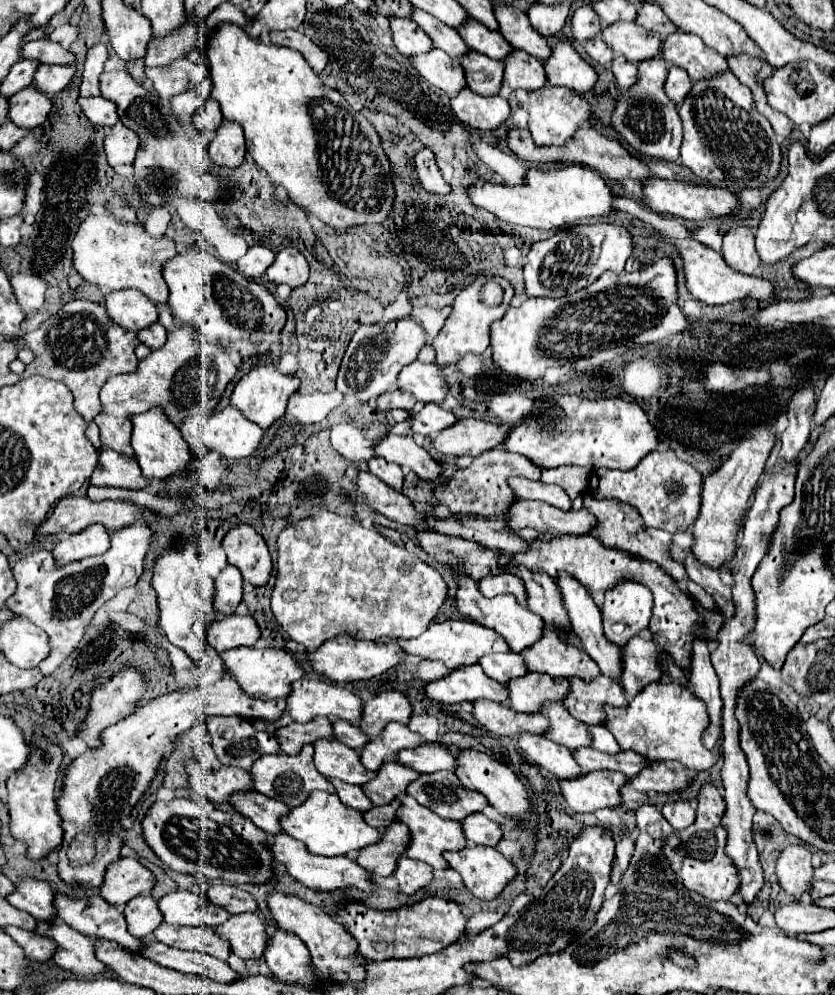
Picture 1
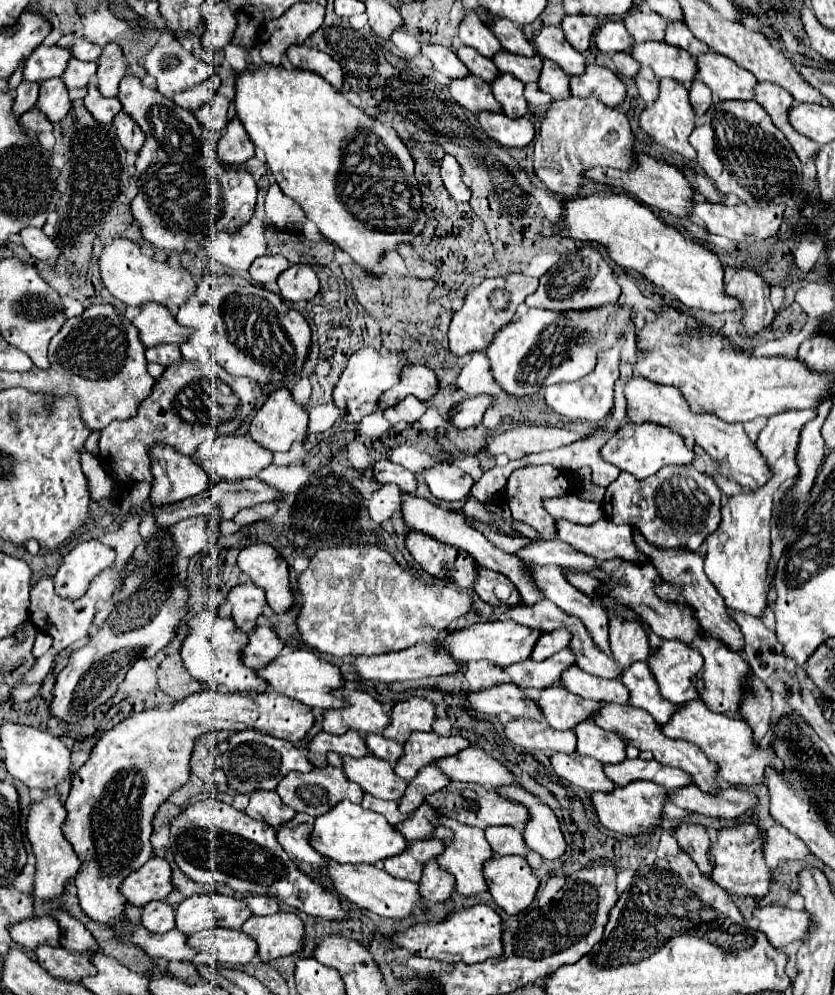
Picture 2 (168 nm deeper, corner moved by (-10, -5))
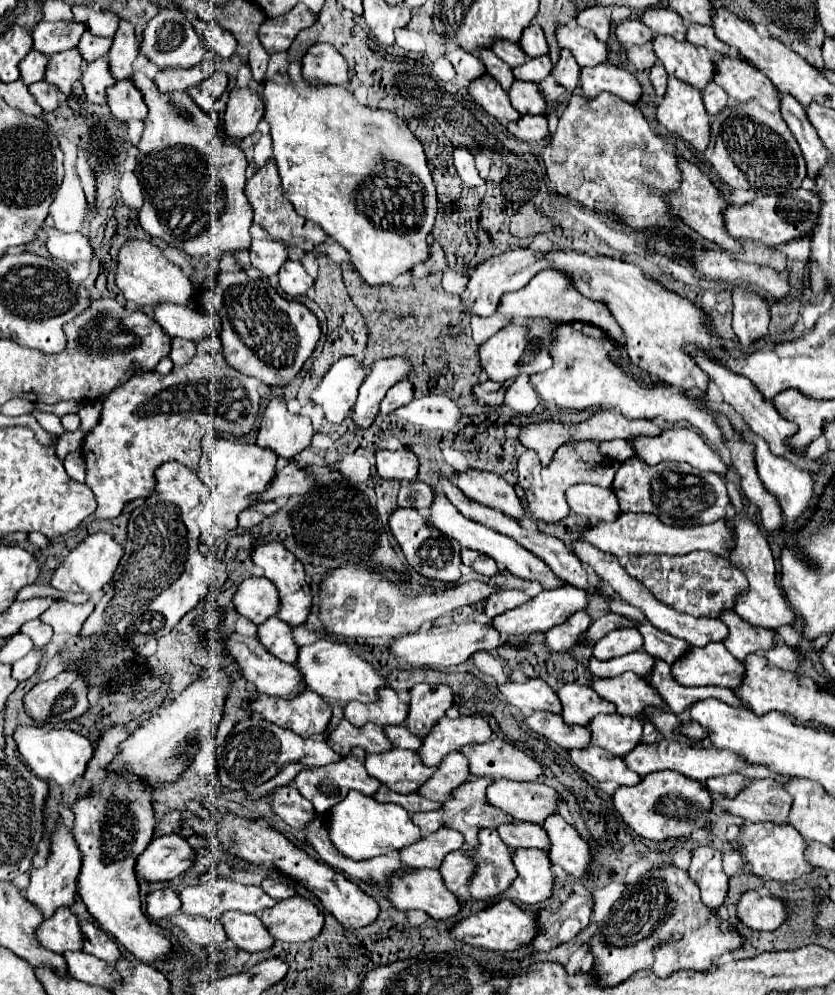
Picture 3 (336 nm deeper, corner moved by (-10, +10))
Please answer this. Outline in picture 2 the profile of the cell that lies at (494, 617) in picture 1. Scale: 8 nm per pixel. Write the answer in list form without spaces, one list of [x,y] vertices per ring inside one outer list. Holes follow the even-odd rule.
[[[558,629],[558,631],[552,631],[552,633],[544,633],[538,639],[538,643],[536,643],[534,651],[532,651],[532,659],[534,661],[548,659],[550,655],[566,649],[568,643],[570,643],[570,639],[572,639],[572,635],[566,629]]]

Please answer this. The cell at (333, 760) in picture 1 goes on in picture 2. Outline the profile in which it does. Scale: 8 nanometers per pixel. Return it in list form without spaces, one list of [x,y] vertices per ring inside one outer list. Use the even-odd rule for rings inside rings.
[[[374,755],[362,759],[344,757],[344,773],[366,793],[386,801],[398,801],[404,795],[404,789],[408,787],[408,781],[398,779],[390,763]]]

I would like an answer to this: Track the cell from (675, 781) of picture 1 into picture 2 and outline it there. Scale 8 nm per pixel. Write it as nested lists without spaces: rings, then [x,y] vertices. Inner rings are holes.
[[[726,781],[722,783],[718,795],[708,795],[702,793],[698,787],[688,785],[680,791],[672,791],[670,801],[690,813],[700,813],[704,817],[726,821],[736,821],[746,811],[752,811],[758,805],[758,797],[754,793],[728,785]]]

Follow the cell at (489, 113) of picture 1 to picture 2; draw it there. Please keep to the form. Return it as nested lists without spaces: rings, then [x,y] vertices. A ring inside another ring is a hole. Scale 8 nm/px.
[[[484,111],[478,115],[478,121],[480,121],[482,129],[504,147],[518,147],[518,149],[528,147],[536,135],[534,125],[528,117],[510,119],[502,113]]]

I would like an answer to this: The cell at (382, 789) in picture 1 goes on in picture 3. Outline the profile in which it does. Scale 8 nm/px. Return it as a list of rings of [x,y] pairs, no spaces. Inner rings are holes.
[[[450,752],[450,756],[446,756],[438,764],[434,776],[418,788],[418,794],[428,800],[444,802],[450,798],[454,788],[458,788],[468,780],[468,774],[470,770],[468,770],[466,758],[460,752]]]

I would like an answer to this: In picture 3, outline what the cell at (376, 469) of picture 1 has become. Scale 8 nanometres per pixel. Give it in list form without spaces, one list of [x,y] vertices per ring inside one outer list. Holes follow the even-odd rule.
[[[378,450],[376,452],[376,470],[382,478],[388,480],[416,480],[418,458],[412,450]]]

